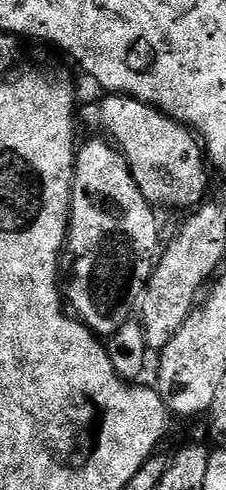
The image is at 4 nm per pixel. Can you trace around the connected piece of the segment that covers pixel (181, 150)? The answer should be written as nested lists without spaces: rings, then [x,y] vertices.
[[[107,94],[102,97],[99,108],[91,108],[87,112],[87,124],[91,128],[100,128],[102,135],[110,143],[122,152],[131,168],[133,178],[145,194],[145,198],[156,209],[162,208],[189,208],[204,203],[203,195],[207,192],[207,168],[209,161],[205,155],[205,149],[200,137],[192,129],[184,124],[177,123],[171,116],[153,107],[151,104],[143,104],[140,100],[134,100],[132,96],[121,96],[118,94]]]

